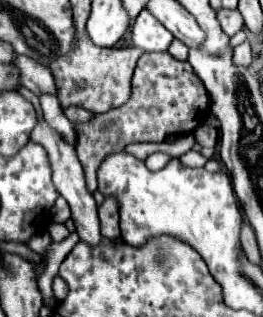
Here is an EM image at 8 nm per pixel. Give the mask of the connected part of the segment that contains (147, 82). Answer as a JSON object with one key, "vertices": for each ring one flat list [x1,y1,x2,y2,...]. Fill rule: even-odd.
{"vertices":[[144,53,138,59,134,77,132,77,132,97,126,105,98,115,96,121,84,125,82,131,82,149,76,149,78,159,84,167,86,187,90,193,98,187,98,167,110,155,122,151,130,143,154,141,160,143,168,135,186,135,198,129,208,117,210,101,206,87,190,69,190,63,176,61,170,53],[204,93,204,105,200,105]]}

